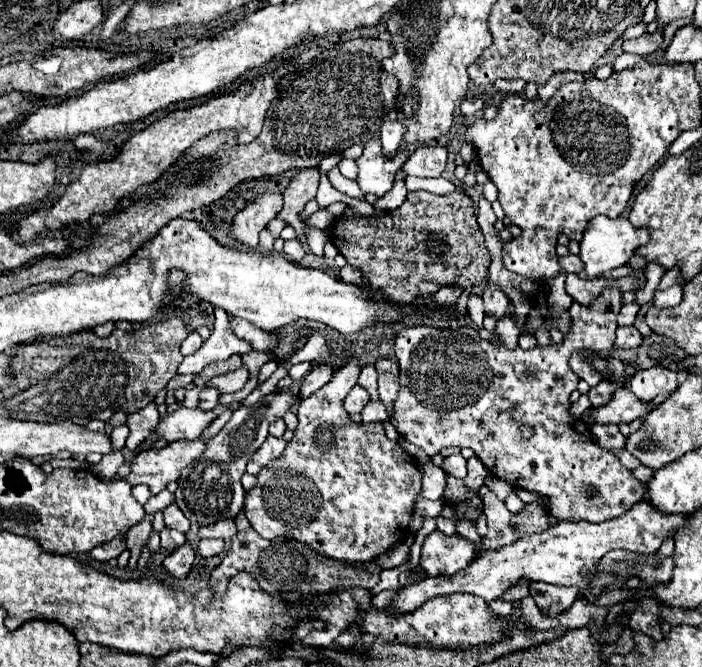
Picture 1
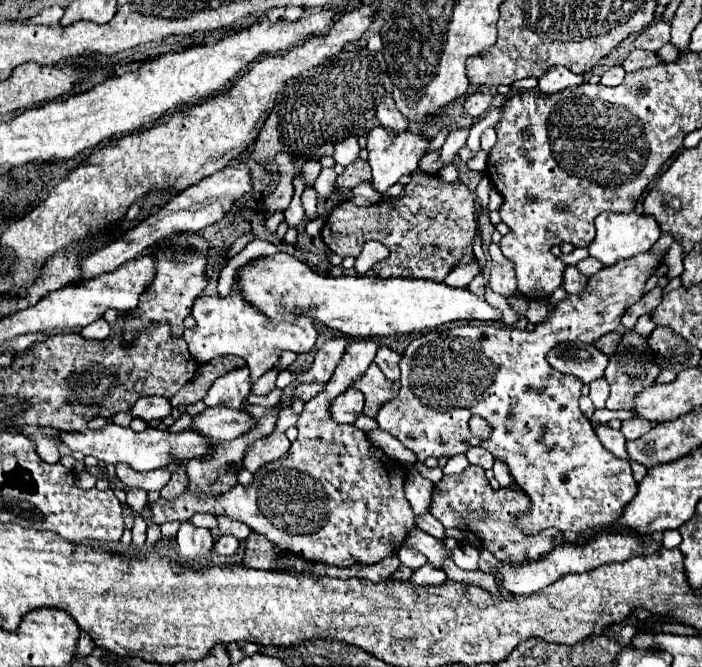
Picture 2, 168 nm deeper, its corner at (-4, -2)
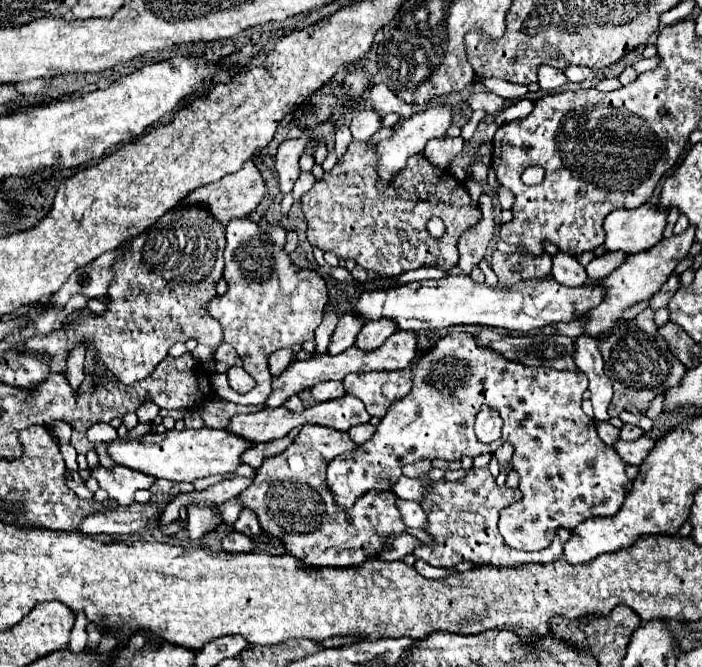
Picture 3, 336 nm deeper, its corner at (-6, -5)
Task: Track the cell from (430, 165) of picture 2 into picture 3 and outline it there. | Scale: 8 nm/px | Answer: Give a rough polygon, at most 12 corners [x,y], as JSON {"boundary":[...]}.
{"boundary":[[464,139],[428,141],[424,157],[440,169],[464,149]]}

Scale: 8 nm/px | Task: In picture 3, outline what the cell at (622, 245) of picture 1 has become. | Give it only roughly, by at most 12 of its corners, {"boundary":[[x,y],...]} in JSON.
{"boundary":[[612,211],[606,251],[632,255],[662,239],[666,211]]}

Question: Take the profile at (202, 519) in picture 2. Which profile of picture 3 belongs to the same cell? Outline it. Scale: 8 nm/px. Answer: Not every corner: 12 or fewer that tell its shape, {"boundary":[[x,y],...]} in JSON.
{"boundary":[[228,499],[216,507],[216,513],[224,523],[234,523],[238,519],[240,505]]}

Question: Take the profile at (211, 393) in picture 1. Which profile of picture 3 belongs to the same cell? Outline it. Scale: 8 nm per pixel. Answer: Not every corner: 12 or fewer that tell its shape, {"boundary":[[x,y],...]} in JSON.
{"boundary":[[242,367],[228,369],[228,383],[248,393],[256,383]]}

